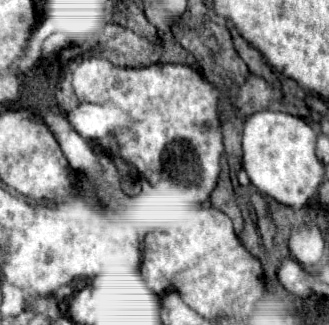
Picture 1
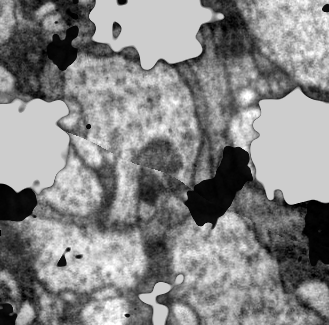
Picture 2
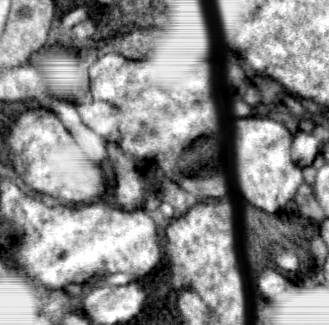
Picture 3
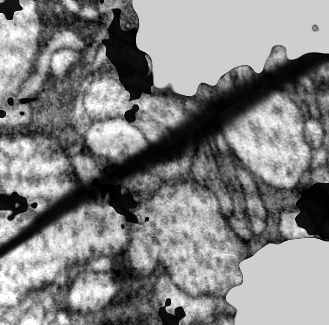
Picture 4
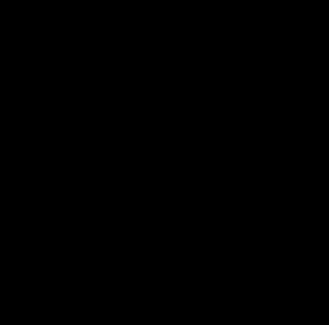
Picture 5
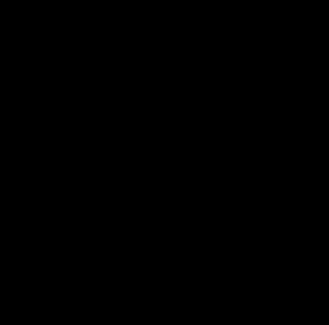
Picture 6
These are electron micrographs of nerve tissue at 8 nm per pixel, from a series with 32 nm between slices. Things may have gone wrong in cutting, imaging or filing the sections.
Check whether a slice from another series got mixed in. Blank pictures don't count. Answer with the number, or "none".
none

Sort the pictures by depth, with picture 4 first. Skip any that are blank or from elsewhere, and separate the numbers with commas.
4, 1, 3, 2

